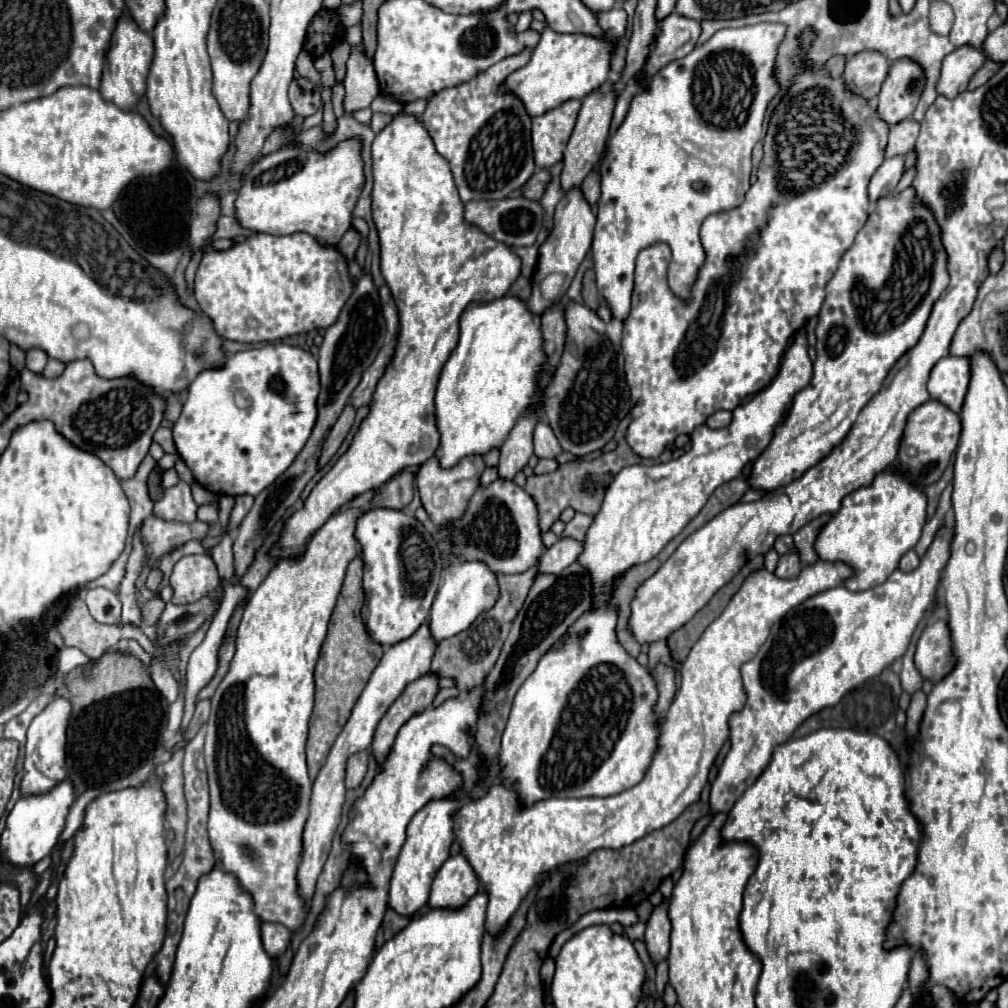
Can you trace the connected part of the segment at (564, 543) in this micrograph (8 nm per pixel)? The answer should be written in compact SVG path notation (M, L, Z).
M574 537L558 539L550 549L546 549L538 561L540 573L560 573L572 565L582 553L582 541Z

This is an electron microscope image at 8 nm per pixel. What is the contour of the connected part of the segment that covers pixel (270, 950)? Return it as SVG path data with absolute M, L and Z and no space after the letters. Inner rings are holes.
M268 921L260 923L260 933L262 933L264 949L270 957L276 957L276 955L284 953L288 943L290 943L290 937L292 937L290 929L286 929L280 923L268 923Z

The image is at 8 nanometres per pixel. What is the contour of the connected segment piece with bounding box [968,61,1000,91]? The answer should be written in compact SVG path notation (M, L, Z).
M986 61L976 73L974 73L974 77L970 79L970 83L968 83L968 89L972 91L972 89L978 89L980 85L984 85L996 71L1000 69L1000 63L994 63L994 61Z

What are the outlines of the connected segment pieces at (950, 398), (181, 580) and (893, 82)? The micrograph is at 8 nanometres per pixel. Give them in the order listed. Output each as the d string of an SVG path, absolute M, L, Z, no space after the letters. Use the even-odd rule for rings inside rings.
M944 357L930 373L928 393L950 411L960 413L970 383L970 361L964 357Z
M186 555L174 565L170 575L172 603L184 605L198 601L218 585L220 575L210 555Z
M894 61L878 95L878 117L888 125L896 125L912 117L924 89L924 81L922 69L918 69L914 61Z

